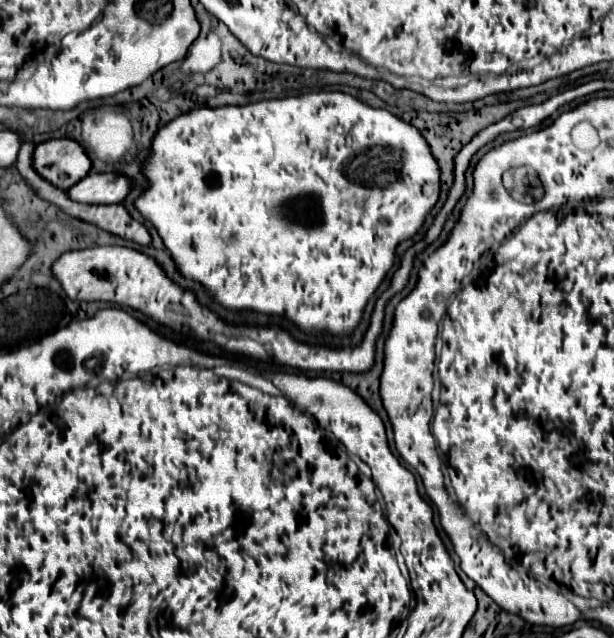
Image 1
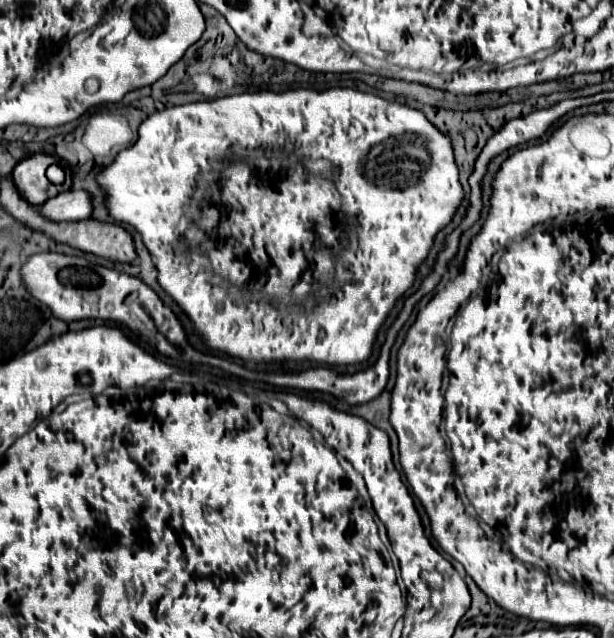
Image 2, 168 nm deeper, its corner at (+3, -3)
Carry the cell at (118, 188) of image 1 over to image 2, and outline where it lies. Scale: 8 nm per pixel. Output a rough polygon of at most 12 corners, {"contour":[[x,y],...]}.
{"contour":[[83,190],[61,192],[41,204],[53,222],[91,216],[91,196]]}

